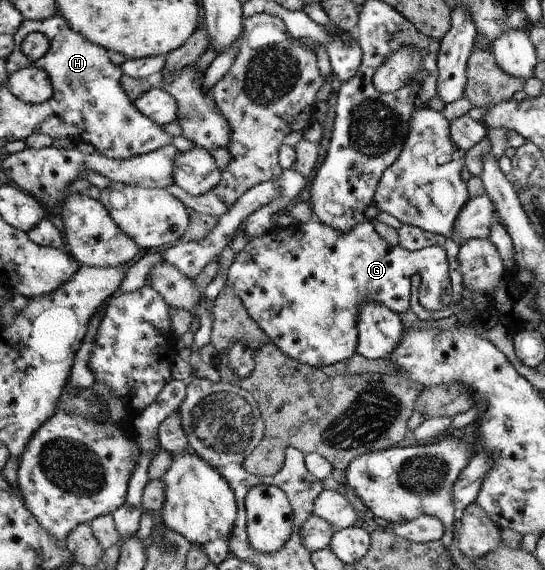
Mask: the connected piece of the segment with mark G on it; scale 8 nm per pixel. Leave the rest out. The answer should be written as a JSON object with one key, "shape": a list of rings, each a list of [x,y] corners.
{"shape":[[[312,218],[308,222],[287,227],[275,225],[264,236],[249,239],[229,268],[226,287],[230,287],[241,298],[248,314],[270,336],[270,340],[276,342],[280,350],[284,350],[284,354],[301,363],[321,368],[354,356],[358,320],[364,303],[376,301],[398,315],[407,313],[411,308],[411,280],[422,268],[430,274],[432,270],[444,272],[448,302],[453,300],[450,262],[443,248],[424,247],[411,251],[399,244],[388,244],[368,219],[344,233]]]}

